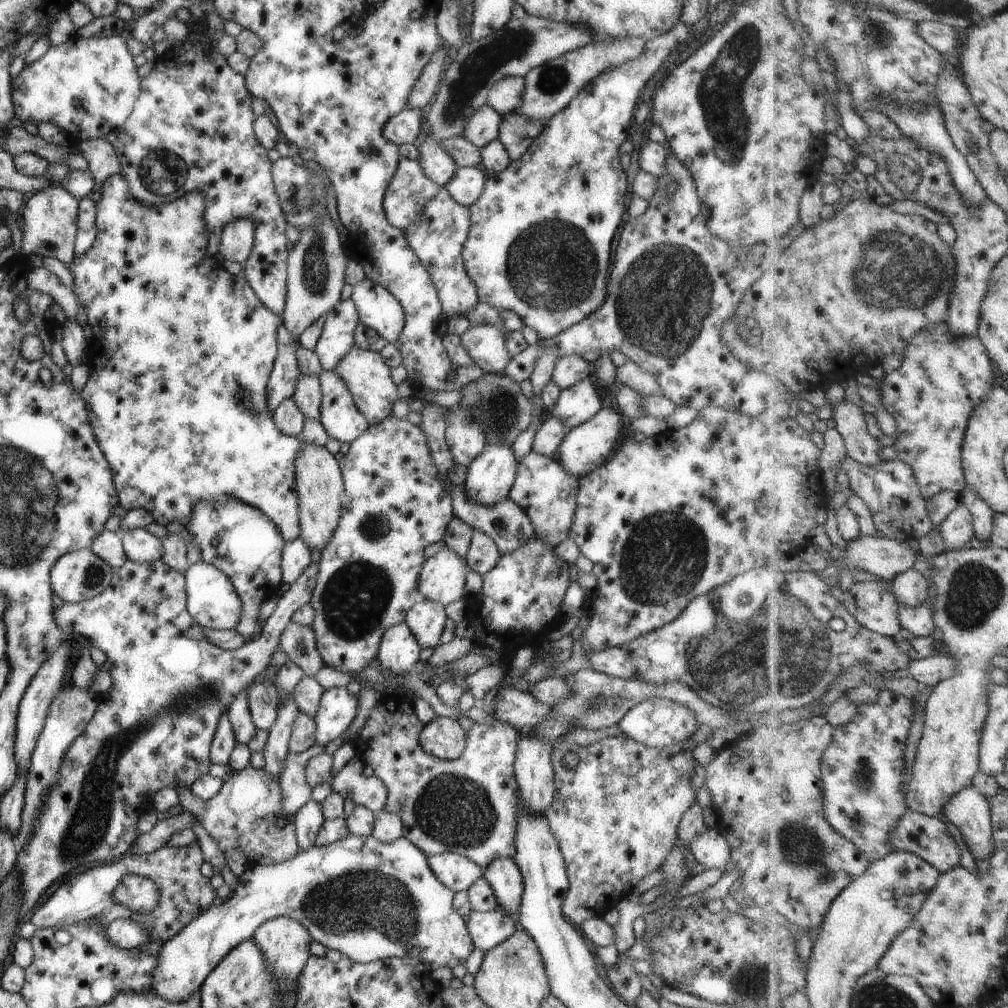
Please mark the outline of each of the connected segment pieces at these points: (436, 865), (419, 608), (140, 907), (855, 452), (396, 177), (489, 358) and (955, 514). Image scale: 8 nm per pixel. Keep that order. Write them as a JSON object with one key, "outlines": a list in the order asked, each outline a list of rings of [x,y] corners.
{"outlines":[[[[442,852],[426,857],[435,878],[451,892],[466,891],[483,874],[483,869],[465,857]]],[[[420,598],[411,605],[403,621],[421,648],[433,649],[439,642],[445,620],[445,612],[439,603]]],[[[125,875],[111,893],[114,903],[122,904],[136,913],[151,912],[158,905],[159,893],[150,878]]],[[[843,399],[831,406],[836,429],[845,441],[848,455],[864,465],[878,465],[882,460],[879,450],[882,446],[867,430],[864,412],[853,402]]],[[[401,156],[383,195],[387,222],[400,231],[405,230],[420,217],[425,203],[440,188],[422,173],[417,162]]],[[[479,324],[469,325],[460,334],[458,343],[482,371],[497,373],[504,370],[512,357],[507,353],[503,341],[503,336],[495,326]]],[[[959,504],[947,516],[939,525],[939,529],[949,555],[970,547],[971,542],[975,540],[974,516],[964,504]]]]}

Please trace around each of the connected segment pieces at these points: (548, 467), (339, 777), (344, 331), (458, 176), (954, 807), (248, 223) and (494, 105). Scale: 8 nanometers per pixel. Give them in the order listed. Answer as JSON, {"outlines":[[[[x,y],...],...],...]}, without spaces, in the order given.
{"outlines":[[[[530,450],[518,460],[515,476],[506,498],[511,499],[511,502],[527,515],[534,536],[553,548],[568,537],[568,528],[575,508],[577,485],[577,479],[565,473],[556,460]]],[[[354,755],[333,776],[330,787],[333,792],[339,793],[339,796],[349,798],[355,805],[364,806],[375,814],[382,810],[386,788],[375,775],[363,776],[363,768],[364,764]]],[[[349,299],[334,304],[325,314],[322,331],[313,347],[322,371],[331,371],[353,344],[358,312]]],[[[457,167],[454,175],[451,176],[443,186],[447,189],[449,196],[451,196],[458,205],[468,207],[472,202],[477,200],[487,179],[488,175],[484,175],[477,167]]],[[[974,786],[964,788],[947,803],[943,816],[957,826],[974,860],[990,860],[996,840],[989,798]]],[[[249,217],[231,219],[221,230],[218,254],[223,259],[243,264],[254,239],[254,224]]],[[[513,74],[495,81],[488,90],[486,103],[501,116],[520,105],[524,93],[524,78]]]]}

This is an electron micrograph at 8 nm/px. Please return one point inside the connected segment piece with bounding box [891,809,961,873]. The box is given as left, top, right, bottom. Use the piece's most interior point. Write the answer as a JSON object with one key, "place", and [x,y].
{"place":[924,835]}

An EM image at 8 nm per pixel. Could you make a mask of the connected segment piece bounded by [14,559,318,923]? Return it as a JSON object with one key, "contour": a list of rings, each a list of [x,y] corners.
{"contour":[[[159,559],[142,563],[126,560],[118,569],[113,570],[111,580],[103,589],[103,592],[100,592],[93,598],[79,601],[78,603],[63,603],[62,606],[53,609],[52,618],[55,624],[64,632],[65,636],[79,634],[79,636],[85,637],[91,646],[97,647],[105,653],[106,660],[112,664],[111,670],[109,671],[111,684],[105,692],[97,695],[98,703],[96,704],[93,716],[91,716],[89,722],[87,722],[87,726],[84,726],[83,732],[78,734],[74,740],[71,741],[71,744],[63,753],[58,770],[58,779],[42,800],[38,817],[32,824],[31,836],[26,840],[24,847],[16,851],[17,856],[15,857],[14,868],[19,872],[18,888],[20,889],[20,896],[22,897],[22,903],[20,904],[16,916],[19,920],[18,923],[23,923],[21,918],[33,908],[35,902],[39,900],[39,896],[41,896],[41,894],[47,890],[47,887],[53,884],[59,876],[63,876],[66,872],[70,872],[75,868],[77,869],[78,866],[83,866],[85,863],[89,864],[89,862],[95,862],[95,860],[108,863],[116,856],[119,856],[119,854],[124,854],[125,850],[132,845],[132,842],[138,835],[136,822],[140,813],[145,810],[144,807],[146,807],[146,804],[150,803],[149,798],[147,798],[149,794],[153,794],[160,788],[165,787],[172,787],[173,789],[175,787],[187,787],[189,789],[202,774],[208,772],[207,767],[210,764],[210,744],[214,737],[220,714],[228,708],[230,702],[233,702],[235,697],[243,689],[247,689],[253,684],[253,678],[264,675],[271,654],[278,646],[280,632],[284,629],[284,626],[287,626],[287,623],[290,622],[291,615],[295,610],[303,606],[303,604],[307,603],[311,598],[312,590],[316,583],[317,571],[317,563],[311,563],[307,566],[307,568],[305,568],[305,570],[303,570],[303,572],[289,585],[288,590],[281,594],[281,596],[278,596],[274,610],[263,624],[259,636],[241,645],[239,648],[230,651],[221,650],[207,640],[207,637],[204,635],[204,628],[197,625],[187,612],[183,575]]]}

